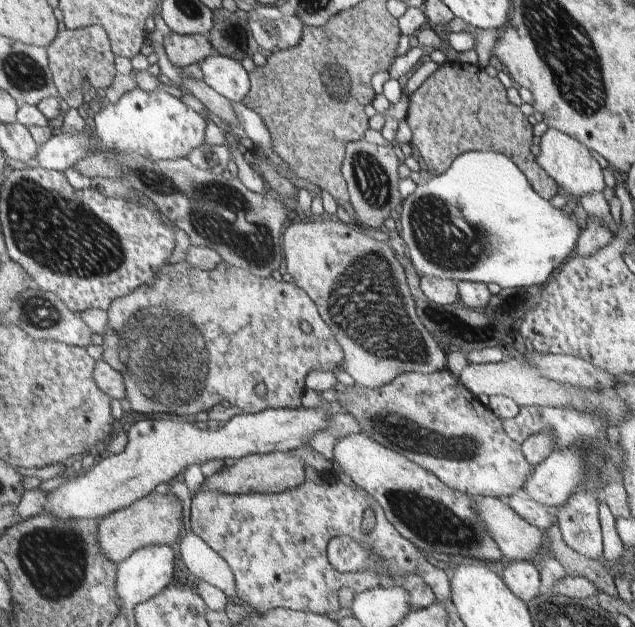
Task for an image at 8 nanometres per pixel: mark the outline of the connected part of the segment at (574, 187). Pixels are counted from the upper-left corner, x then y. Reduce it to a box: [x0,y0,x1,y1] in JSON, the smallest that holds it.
[535,128,604,201]

